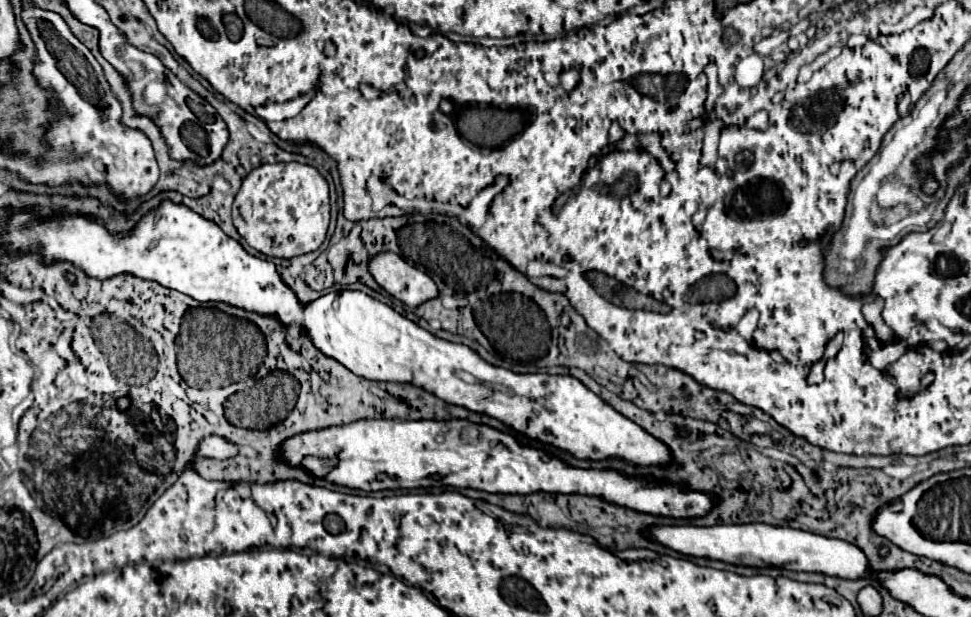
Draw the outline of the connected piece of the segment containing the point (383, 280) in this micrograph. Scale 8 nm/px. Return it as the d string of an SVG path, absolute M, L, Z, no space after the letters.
M395 263L391 269L369 269L375 281L395 299L417 307L427 299L437 297L437 287L429 281L429 275L417 267L405 267L405 263Z

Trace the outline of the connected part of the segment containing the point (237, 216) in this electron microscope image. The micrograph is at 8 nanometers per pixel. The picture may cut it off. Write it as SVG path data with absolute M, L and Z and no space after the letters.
M291 161L291 163L273 163L273 165L265 163L253 169L243 179L233 205L237 205L237 213L233 213L233 225L237 227L239 235L253 249L257 249L267 257L287 257L287 259L297 257L301 253L315 251L325 241L327 227L329 227L329 185L321 177L321 173L311 165Z

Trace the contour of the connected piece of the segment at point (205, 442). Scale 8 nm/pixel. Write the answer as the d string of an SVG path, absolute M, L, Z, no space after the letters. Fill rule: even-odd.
M211 435L205 437L199 444L199 455L203 457L215 457L215 459L227 459L237 455L237 447L233 443L229 443L223 437Z

